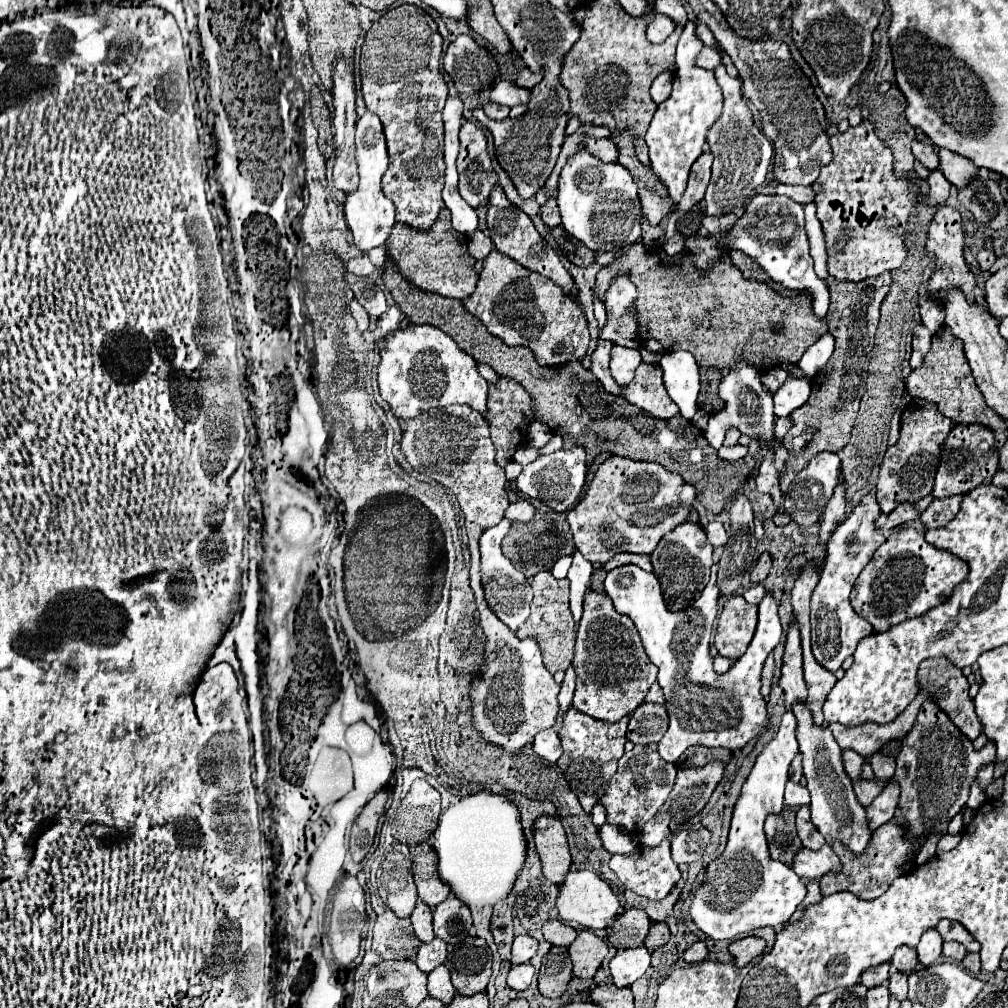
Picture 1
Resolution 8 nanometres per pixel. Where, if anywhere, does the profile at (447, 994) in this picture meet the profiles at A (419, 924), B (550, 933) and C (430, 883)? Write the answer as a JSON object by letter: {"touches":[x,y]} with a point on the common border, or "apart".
{"A":"apart","B":"apart","C":"apart"}

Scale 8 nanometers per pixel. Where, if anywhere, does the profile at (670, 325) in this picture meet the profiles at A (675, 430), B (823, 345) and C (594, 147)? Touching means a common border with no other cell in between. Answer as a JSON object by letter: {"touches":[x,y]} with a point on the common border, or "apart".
{"A":"apart","B":{"touches":[811,345]},"C":"apart"}

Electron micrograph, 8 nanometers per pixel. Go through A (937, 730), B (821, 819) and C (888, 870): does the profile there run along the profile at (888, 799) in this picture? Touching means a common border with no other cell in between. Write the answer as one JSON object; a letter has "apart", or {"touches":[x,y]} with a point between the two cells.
{"A":{"touches":[900,790]},"B":{"touches":[868,819]},"C":{"touches":[882,825]}}

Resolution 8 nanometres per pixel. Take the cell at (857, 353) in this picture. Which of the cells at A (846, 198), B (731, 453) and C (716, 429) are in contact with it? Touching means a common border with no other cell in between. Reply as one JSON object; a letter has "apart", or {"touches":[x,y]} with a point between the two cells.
{"A":{"touches":[865,278]},"B":"apart","C":{"touches":[788,457]}}

